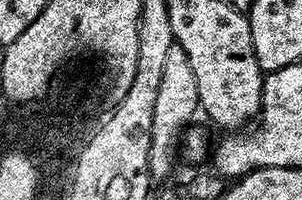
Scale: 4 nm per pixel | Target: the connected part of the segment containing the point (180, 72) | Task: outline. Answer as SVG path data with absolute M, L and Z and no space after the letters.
M173 42L170 45L170 50L168 52L168 56L165 58L165 64L164 64L164 71L162 73L162 82L160 85L160 88L158 88L158 97L156 98L155 104L154 104L154 129L152 130L152 136L150 137L150 169L148 172L152 174L153 180L160 181L160 179L168 179L172 175L172 170L176 167L176 159L178 163L178 156L181 154L182 151L182 140L184 138L184 132L186 128L193 122L192 119L198 112L201 110L200 105L200 98L198 97L198 81L194 78L194 69L190 65L190 57L186 57L186 49L182 49L182 45L178 45L176 42Z

